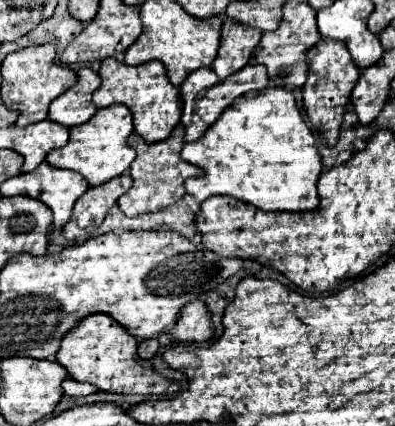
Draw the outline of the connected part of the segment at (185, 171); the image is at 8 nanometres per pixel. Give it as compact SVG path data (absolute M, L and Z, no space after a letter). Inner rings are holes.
M178 125L174 129L174 133L170 133L168 139L158 141L158 143L150 143L150 145L146 145L140 135L136 135L136 133L130 135L128 145L136 151L136 161L130 165L130 177L134 183L132 183L132 189L118 199L118 207L122 209L122 213L126 217L138 217L144 213L154 213L158 209L164 209L164 207L176 203L186 193L184 191L184 179L204 175L204 171L200 167L180 159L180 149L184 147L182 135L184 135L182 125Z

